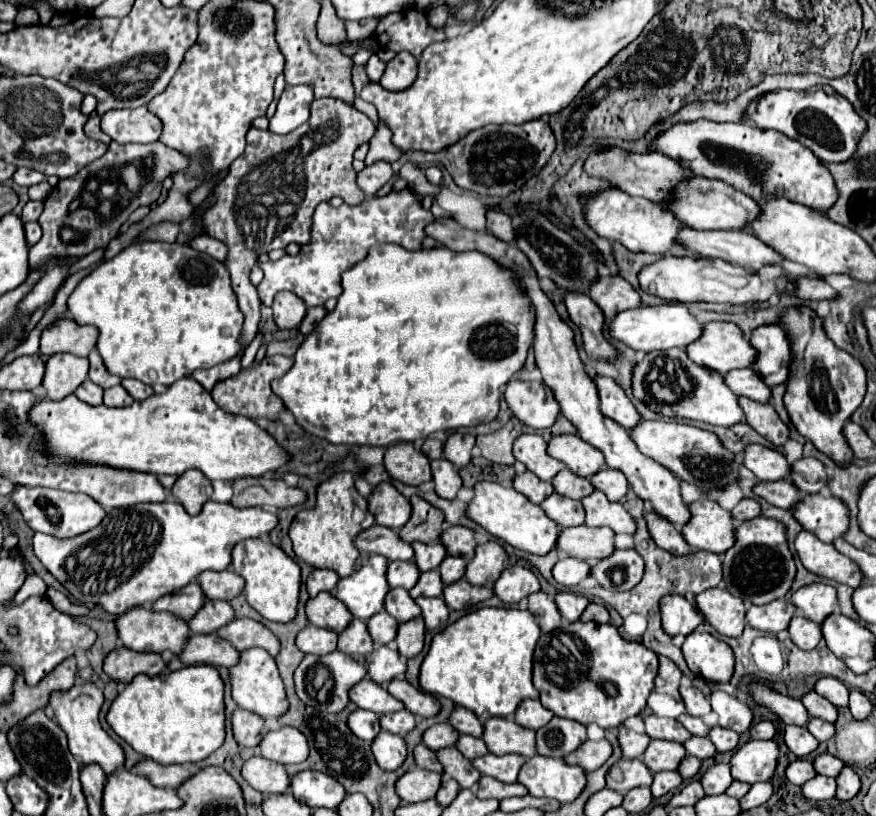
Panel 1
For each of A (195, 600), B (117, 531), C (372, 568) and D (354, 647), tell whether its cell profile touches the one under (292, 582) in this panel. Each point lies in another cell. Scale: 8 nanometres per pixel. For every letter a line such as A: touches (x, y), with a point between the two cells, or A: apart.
A: apart
B: touches (242, 540)
C: apart
D: apart

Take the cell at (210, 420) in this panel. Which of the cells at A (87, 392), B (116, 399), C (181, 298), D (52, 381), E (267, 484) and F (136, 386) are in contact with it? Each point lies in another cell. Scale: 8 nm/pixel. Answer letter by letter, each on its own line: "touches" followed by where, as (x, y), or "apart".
A: touches (85, 401)
B: touches (118, 407)
C: touches (178, 380)
D: touches (59, 399)
E: touches (252, 476)
F: touches (145, 399)

